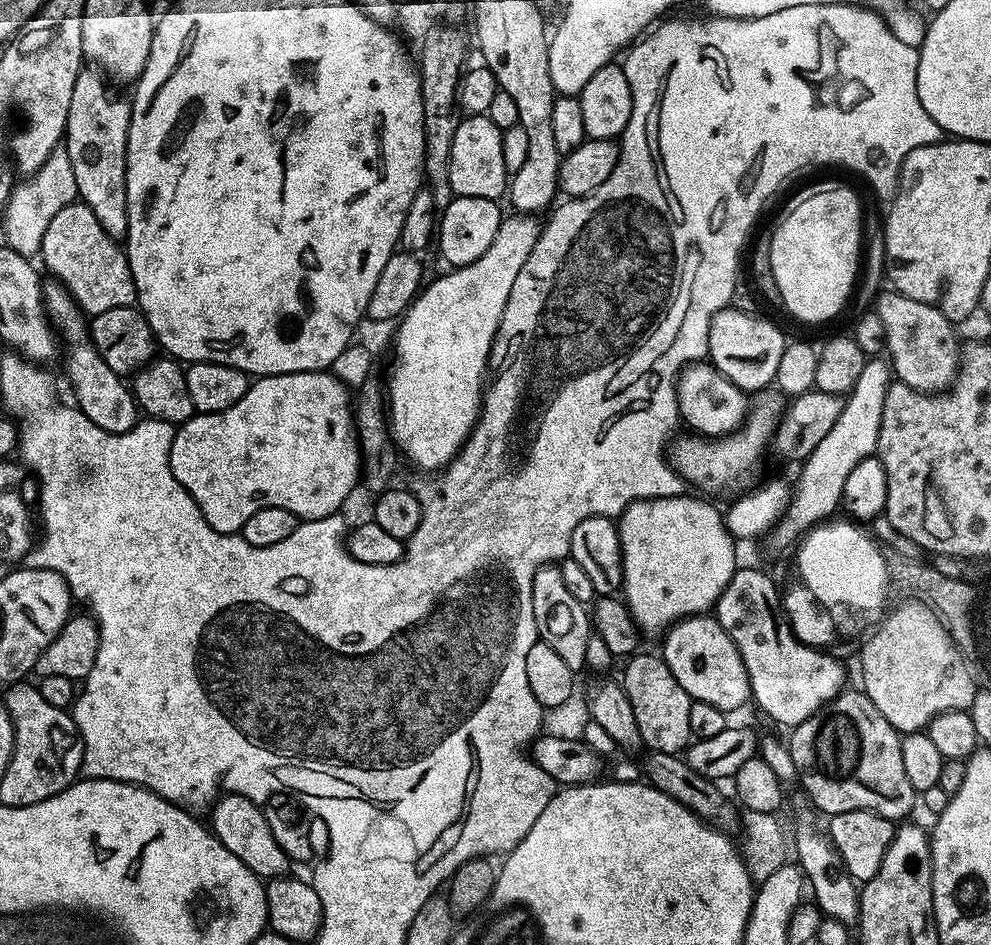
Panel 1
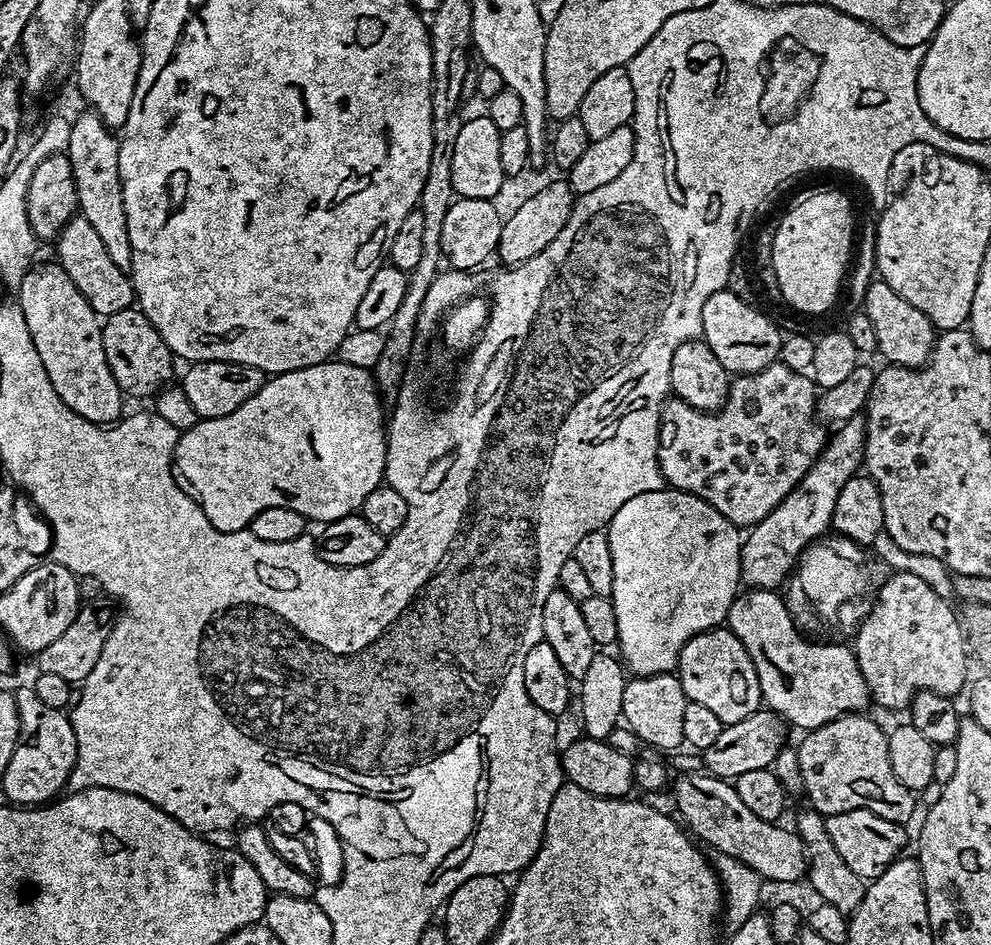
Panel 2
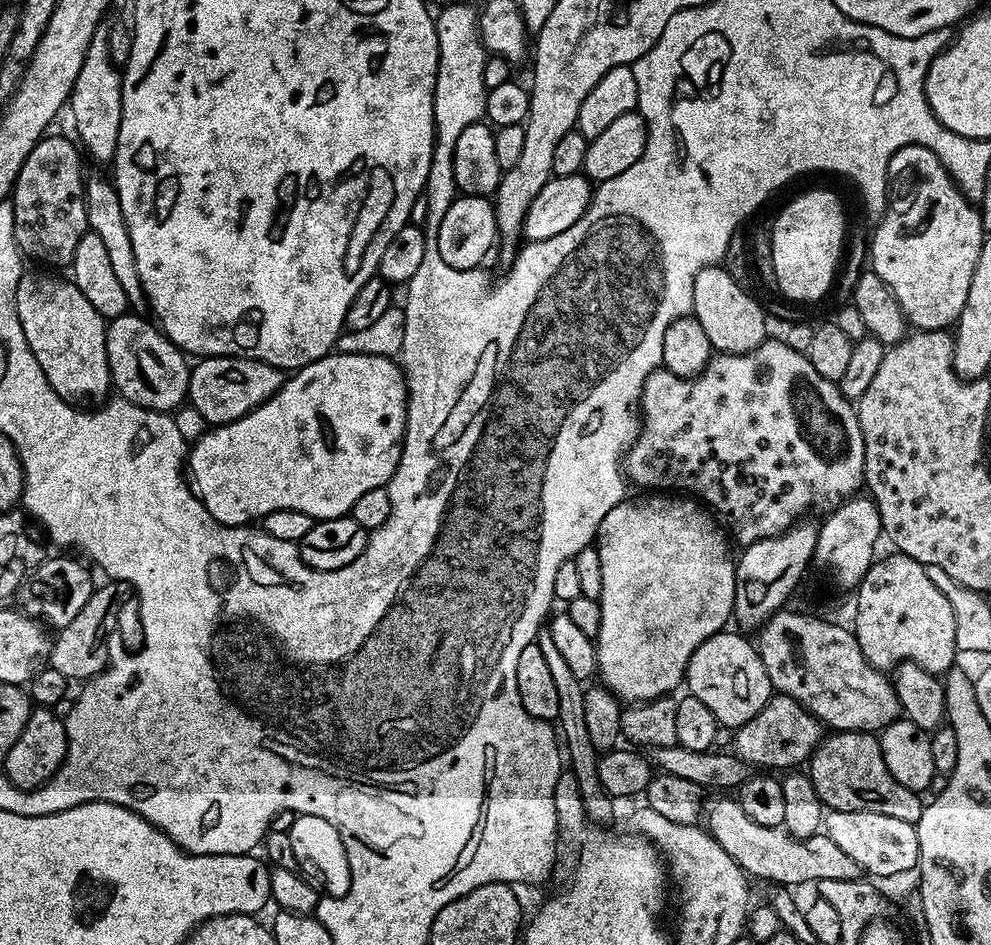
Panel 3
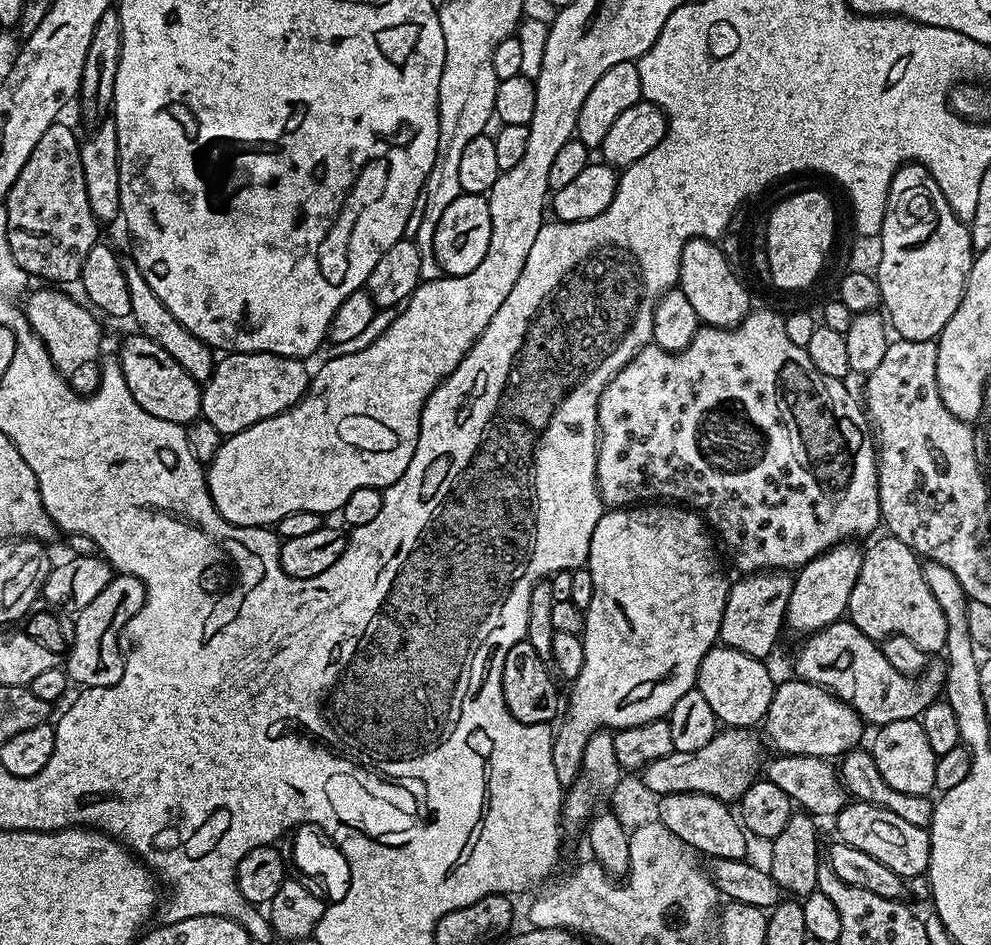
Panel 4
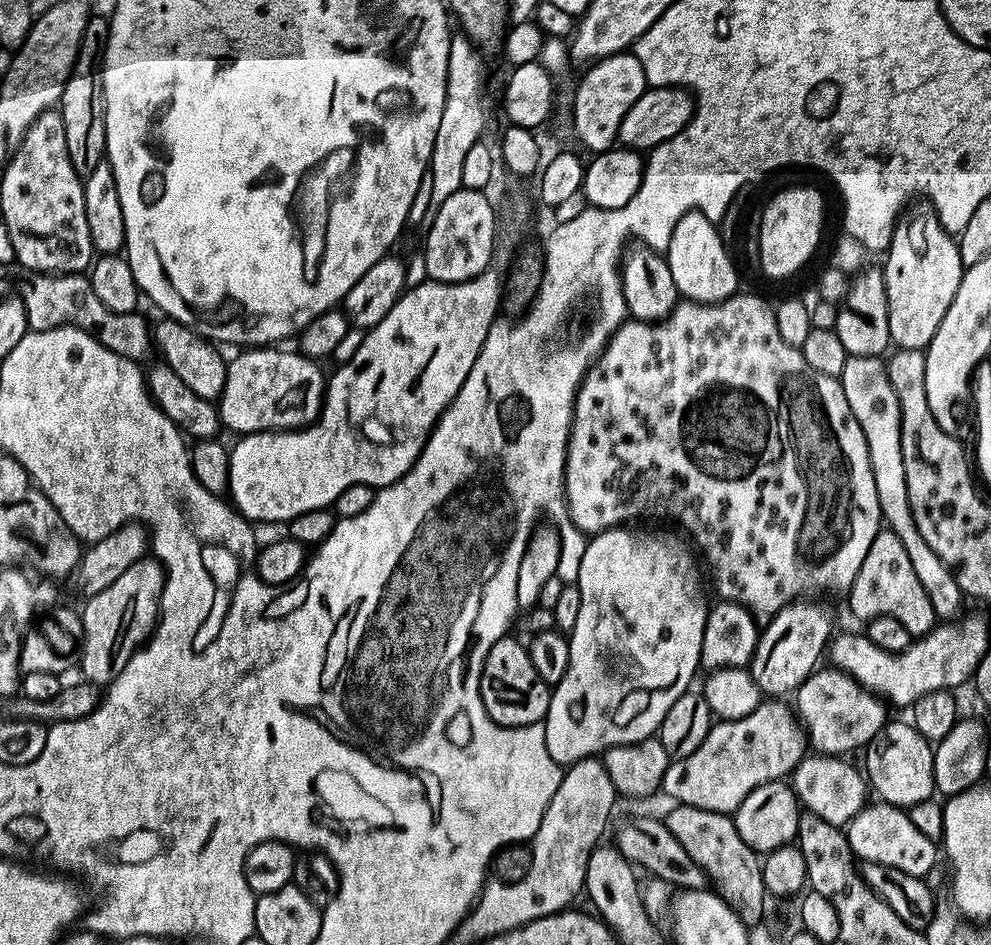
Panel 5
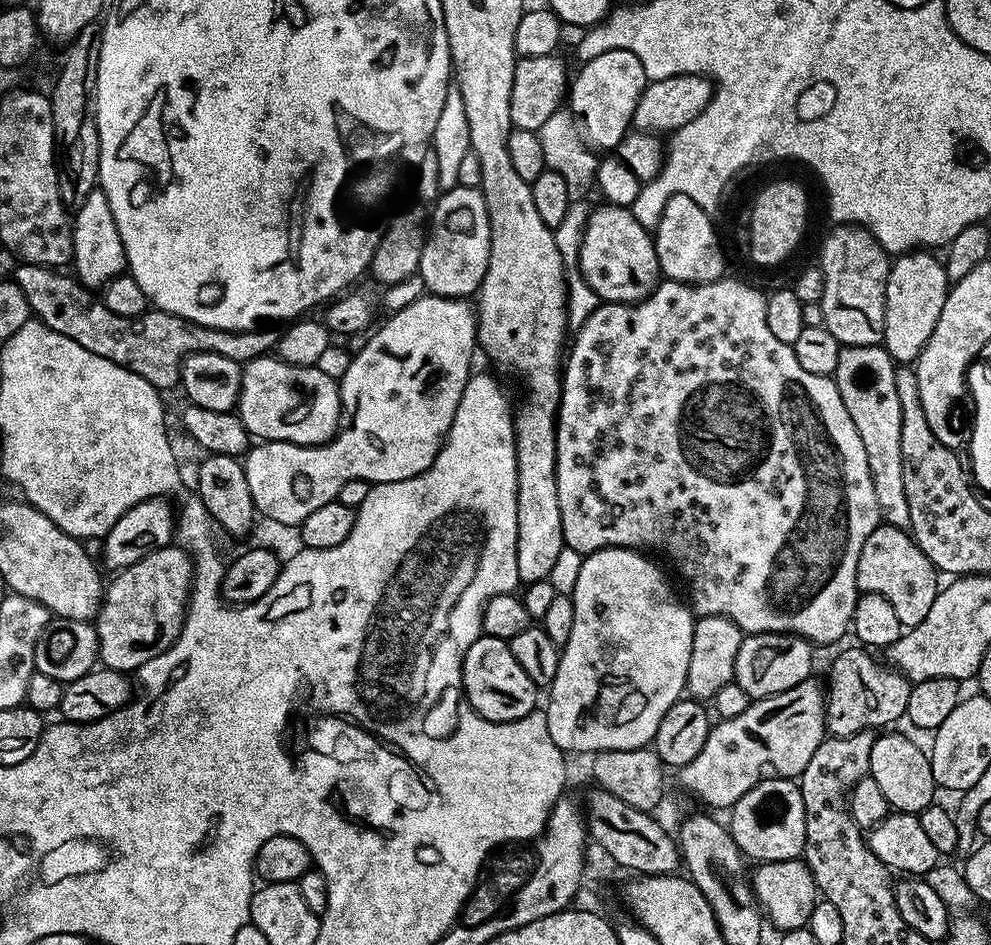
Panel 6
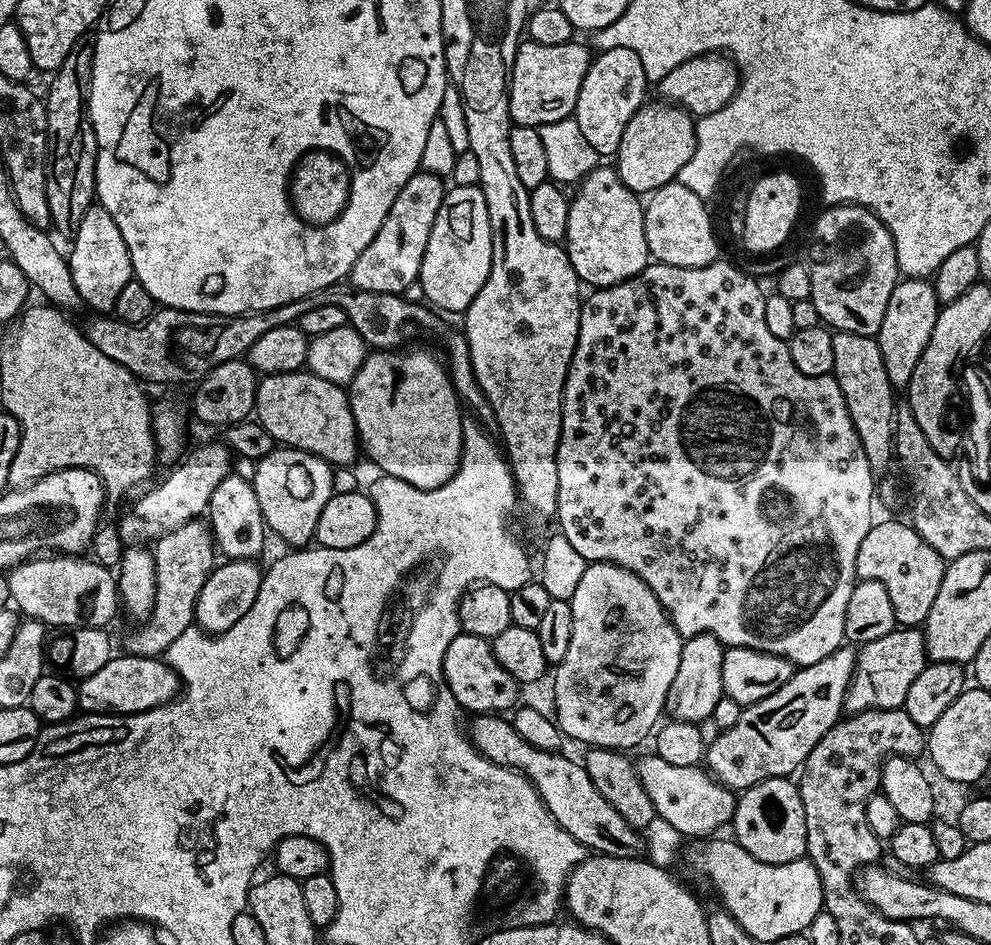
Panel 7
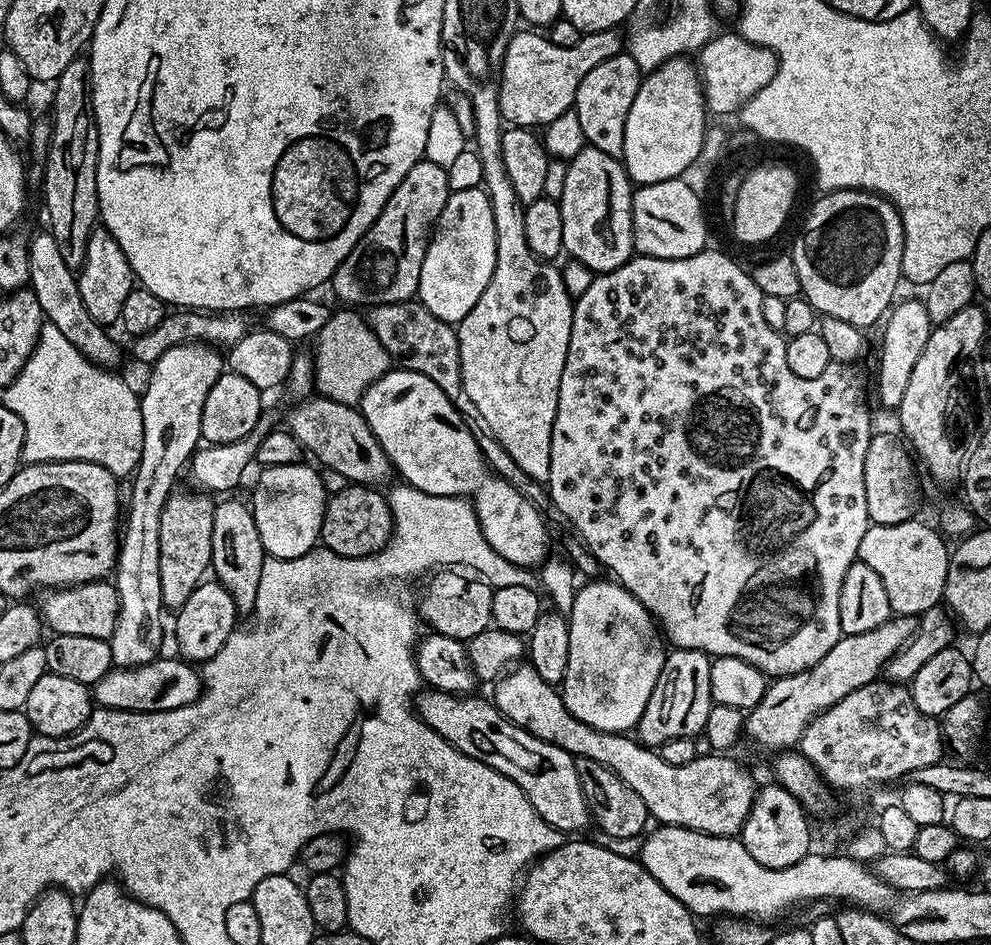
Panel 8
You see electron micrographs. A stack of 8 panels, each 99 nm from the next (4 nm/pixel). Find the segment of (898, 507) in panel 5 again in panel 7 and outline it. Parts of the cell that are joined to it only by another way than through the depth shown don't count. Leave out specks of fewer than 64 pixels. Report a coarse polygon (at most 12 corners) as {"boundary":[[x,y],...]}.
{"boundary":[[836,332],[834,366],[873,473],[894,460],[894,389],[871,336]]}

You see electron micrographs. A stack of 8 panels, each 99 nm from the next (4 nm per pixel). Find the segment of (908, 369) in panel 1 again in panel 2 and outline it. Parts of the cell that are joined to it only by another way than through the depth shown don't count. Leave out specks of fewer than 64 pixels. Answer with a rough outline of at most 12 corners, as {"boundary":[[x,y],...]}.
{"boundary":[[873,279],[862,310],[879,355],[923,368],[937,329],[885,280]]}

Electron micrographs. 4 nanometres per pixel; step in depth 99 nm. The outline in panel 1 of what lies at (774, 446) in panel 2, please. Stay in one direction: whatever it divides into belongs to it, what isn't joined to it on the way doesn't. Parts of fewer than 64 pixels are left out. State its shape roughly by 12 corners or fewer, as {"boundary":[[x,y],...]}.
{"boundary":[[761,390],[730,435],[677,435],[691,487],[732,488],[769,451],[785,407]]}

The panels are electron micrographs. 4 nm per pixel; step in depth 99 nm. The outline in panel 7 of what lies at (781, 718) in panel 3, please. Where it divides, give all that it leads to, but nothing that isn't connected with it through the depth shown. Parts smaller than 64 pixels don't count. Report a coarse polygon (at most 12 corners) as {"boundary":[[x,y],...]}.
{"boundary":[[897,626],[859,645],[844,712],[903,708],[930,663],[924,633]]}

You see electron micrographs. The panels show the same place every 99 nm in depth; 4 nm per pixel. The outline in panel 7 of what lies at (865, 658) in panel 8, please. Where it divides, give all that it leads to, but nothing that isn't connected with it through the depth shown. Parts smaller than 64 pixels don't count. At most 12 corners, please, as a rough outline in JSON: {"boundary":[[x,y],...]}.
{"boundary":[[857,649],[797,667],[706,748],[719,784],[791,777],[839,722]]}

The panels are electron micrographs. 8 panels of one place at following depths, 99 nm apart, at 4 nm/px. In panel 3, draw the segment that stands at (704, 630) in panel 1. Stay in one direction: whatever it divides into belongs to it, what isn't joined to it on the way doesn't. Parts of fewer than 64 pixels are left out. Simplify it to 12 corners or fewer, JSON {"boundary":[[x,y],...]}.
{"boundary":[[725,630],[692,651],[690,695],[738,729],[774,695],[757,645]]}

